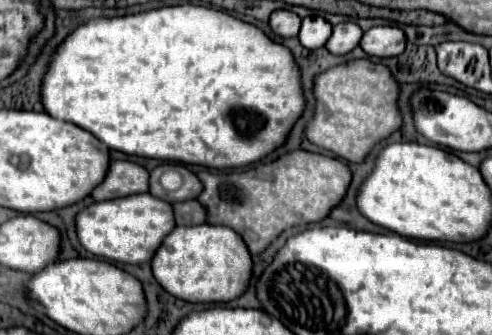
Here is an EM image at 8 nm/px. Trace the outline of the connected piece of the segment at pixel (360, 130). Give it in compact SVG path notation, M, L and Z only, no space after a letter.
M352 59L318 73L314 77L314 97L316 111L304 129L308 141L350 163L360 163L380 139L386 139L402 125L396 109L398 83L390 75L388 67L368 59Z

